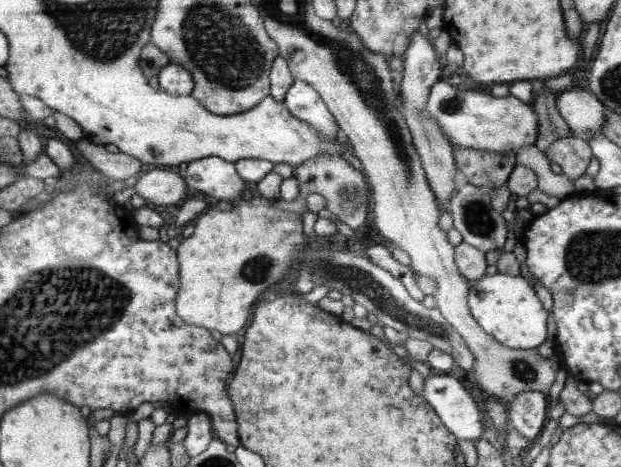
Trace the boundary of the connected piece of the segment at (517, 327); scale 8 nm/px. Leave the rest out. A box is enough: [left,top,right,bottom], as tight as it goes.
[469,273,550,349]

